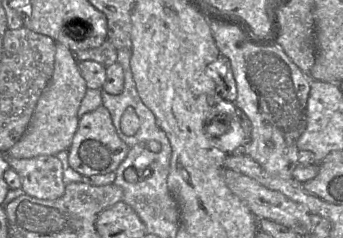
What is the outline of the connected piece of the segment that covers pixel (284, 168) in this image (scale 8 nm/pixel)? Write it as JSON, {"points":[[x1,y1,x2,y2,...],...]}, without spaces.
{"points":[[208,20,215,43,221,53,220,59,231,64,237,85,235,105,243,111,251,123,251,138,245,146,244,154,256,161,270,175,292,179,293,171,299,165,298,138,307,126,307,103,311,80,283,51,276,46,259,47,248,42,245,35,236,26,226,26]]}

